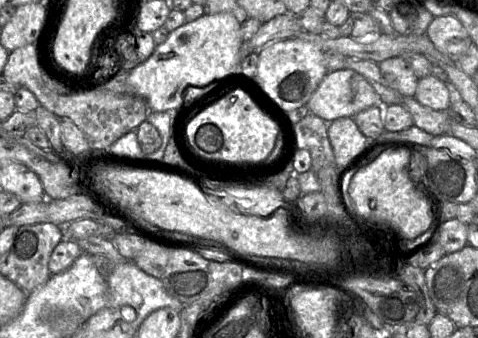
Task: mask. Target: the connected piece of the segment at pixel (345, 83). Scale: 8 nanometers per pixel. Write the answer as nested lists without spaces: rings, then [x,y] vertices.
[[[352,69],[328,72],[308,103],[309,113],[330,123],[380,104],[372,85]]]

